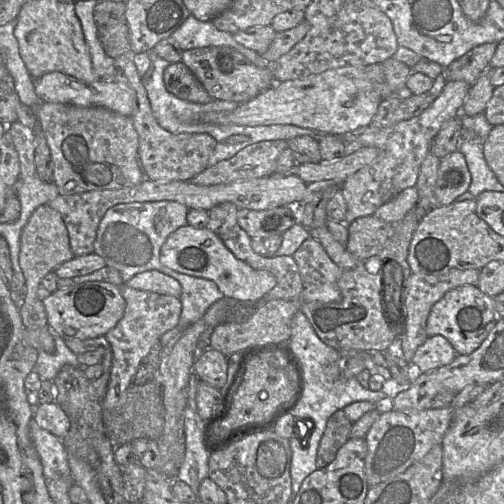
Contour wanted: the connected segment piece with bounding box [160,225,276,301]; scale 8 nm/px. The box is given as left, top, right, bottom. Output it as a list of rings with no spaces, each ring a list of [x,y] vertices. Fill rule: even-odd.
[[[186,225],[171,233],[161,247],[160,262],[176,272],[212,280],[224,297],[239,301],[262,300],[276,286],[276,277],[272,273],[254,269],[236,258],[223,241],[207,228],[196,229]]]

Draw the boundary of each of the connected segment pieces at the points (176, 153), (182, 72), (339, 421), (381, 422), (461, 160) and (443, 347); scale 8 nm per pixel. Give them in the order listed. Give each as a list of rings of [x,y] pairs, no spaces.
[[[130,55],[115,58],[114,81],[133,92],[131,119],[139,138],[139,161],[147,179],[160,182],[189,181],[208,167],[208,160],[215,149],[216,140],[206,133],[173,134],[157,122],[150,106],[142,78]]]
[[[181,61],[166,67],[163,82],[167,91],[179,99],[201,104],[212,100],[203,85]]]
[[[343,409],[328,418],[317,452],[317,469],[324,468],[335,459],[340,447],[351,438],[352,424]]]
[[[480,384],[466,386],[454,396],[447,407],[413,412],[390,410],[380,413],[364,437],[367,443],[365,476],[369,487],[403,473],[422,459],[433,446],[441,444],[455,410],[471,403],[486,386]]]
[[[458,150],[441,159],[438,169],[435,197],[436,206],[446,206],[468,191],[471,175],[464,155]]]
[[[441,335],[428,337],[425,342],[418,347],[411,366],[415,366],[417,372],[426,373],[441,366],[450,364],[457,356],[451,343]]]

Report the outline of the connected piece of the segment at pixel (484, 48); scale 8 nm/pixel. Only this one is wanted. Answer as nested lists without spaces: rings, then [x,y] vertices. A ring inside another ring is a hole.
[[[496,43],[481,44],[454,60],[446,69],[443,69],[446,81],[464,81],[472,86],[490,67],[496,47]]]

